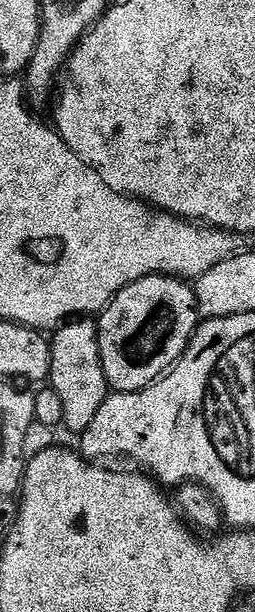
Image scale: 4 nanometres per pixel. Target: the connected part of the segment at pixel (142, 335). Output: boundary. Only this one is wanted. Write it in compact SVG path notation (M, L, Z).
M151 275L123 287L97 321L101 362L110 390L134 393L160 381L184 355L198 324L197 294L188 280Z

